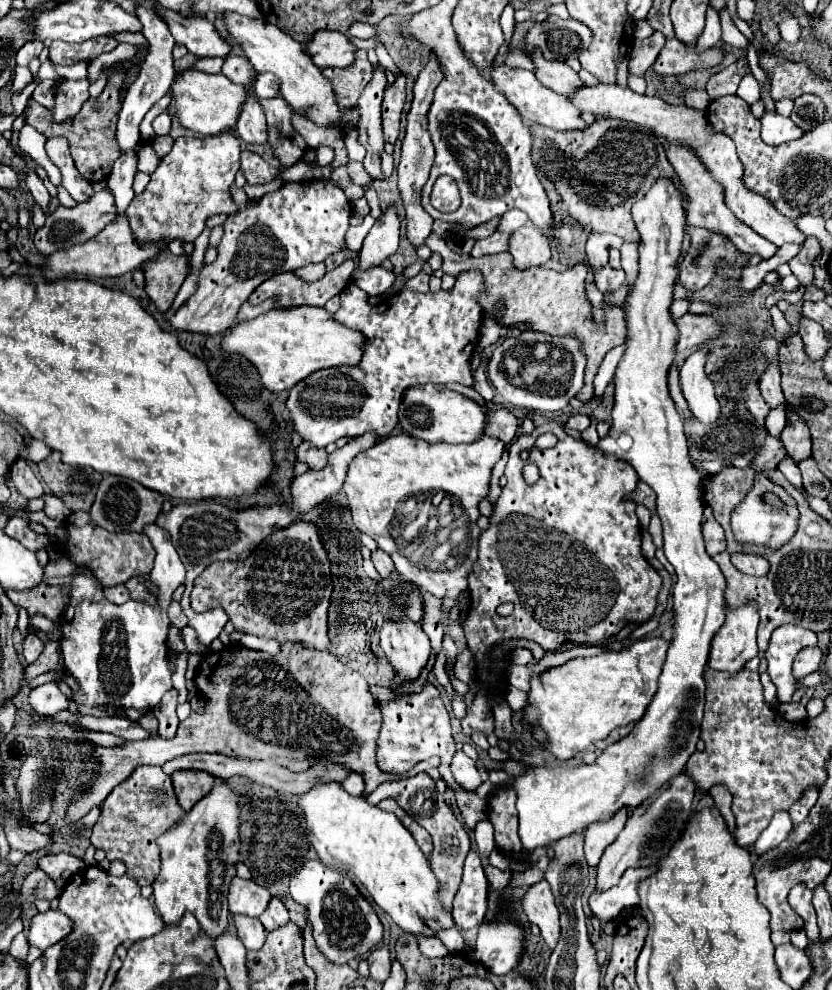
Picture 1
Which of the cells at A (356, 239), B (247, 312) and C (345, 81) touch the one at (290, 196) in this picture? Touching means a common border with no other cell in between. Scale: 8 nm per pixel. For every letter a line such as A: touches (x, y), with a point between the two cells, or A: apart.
A: touches (344, 237)
B: touches (237, 311)
C: apart

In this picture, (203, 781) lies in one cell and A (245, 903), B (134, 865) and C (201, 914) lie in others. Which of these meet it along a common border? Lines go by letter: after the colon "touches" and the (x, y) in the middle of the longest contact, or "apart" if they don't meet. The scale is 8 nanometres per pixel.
A: apart
B: touches (175, 795)
C: touches (201, 795)

